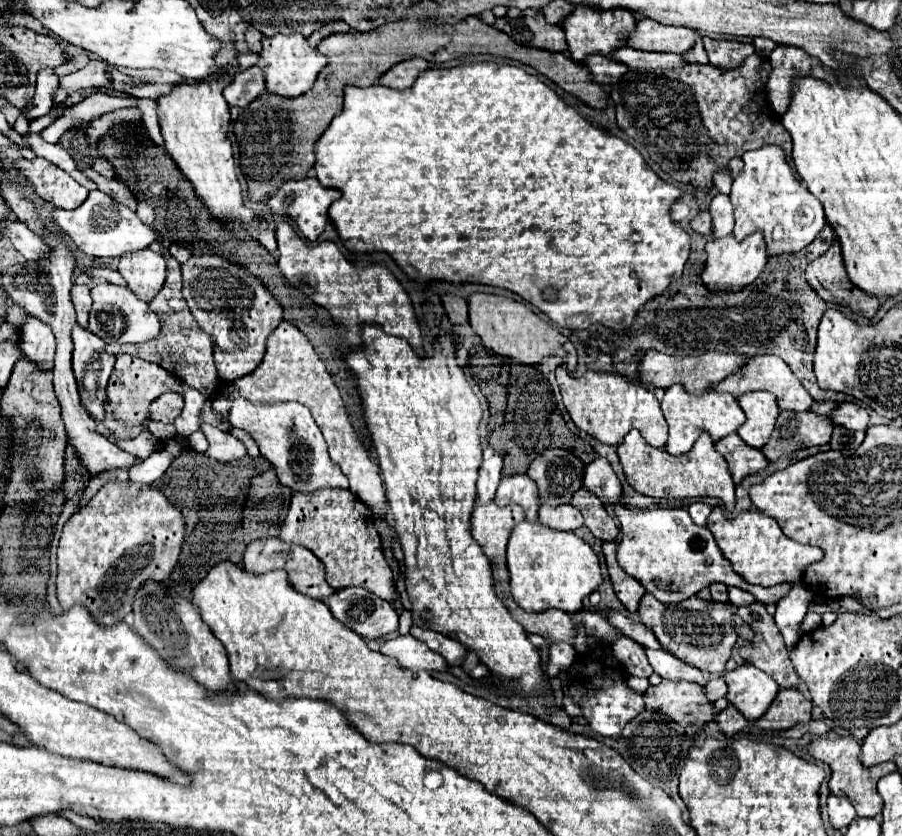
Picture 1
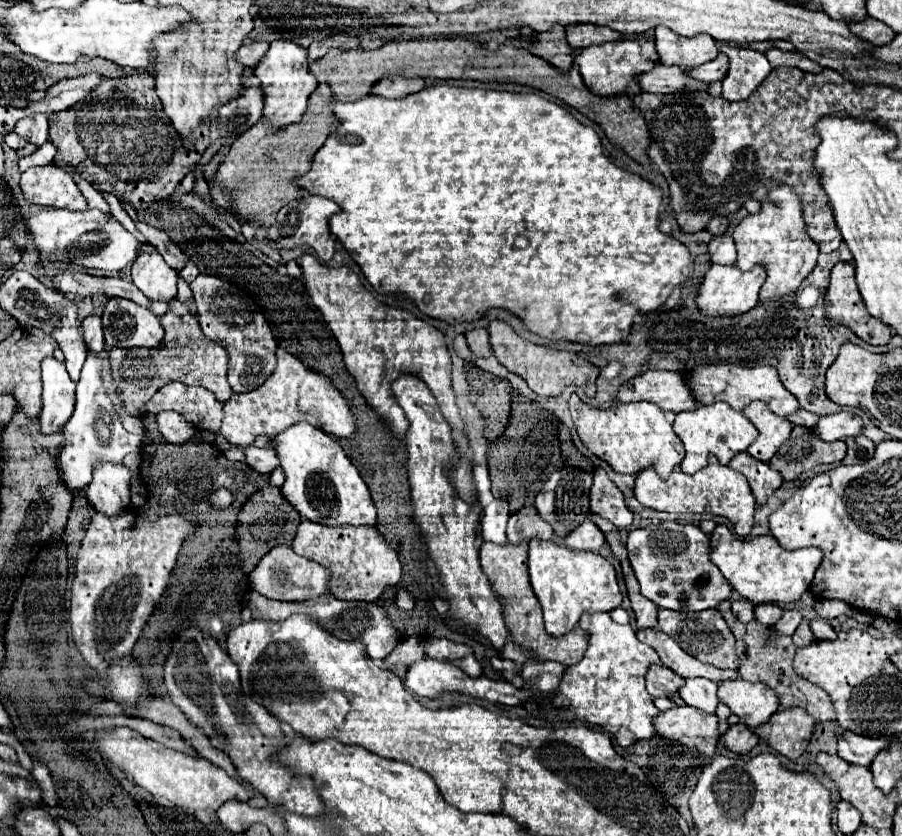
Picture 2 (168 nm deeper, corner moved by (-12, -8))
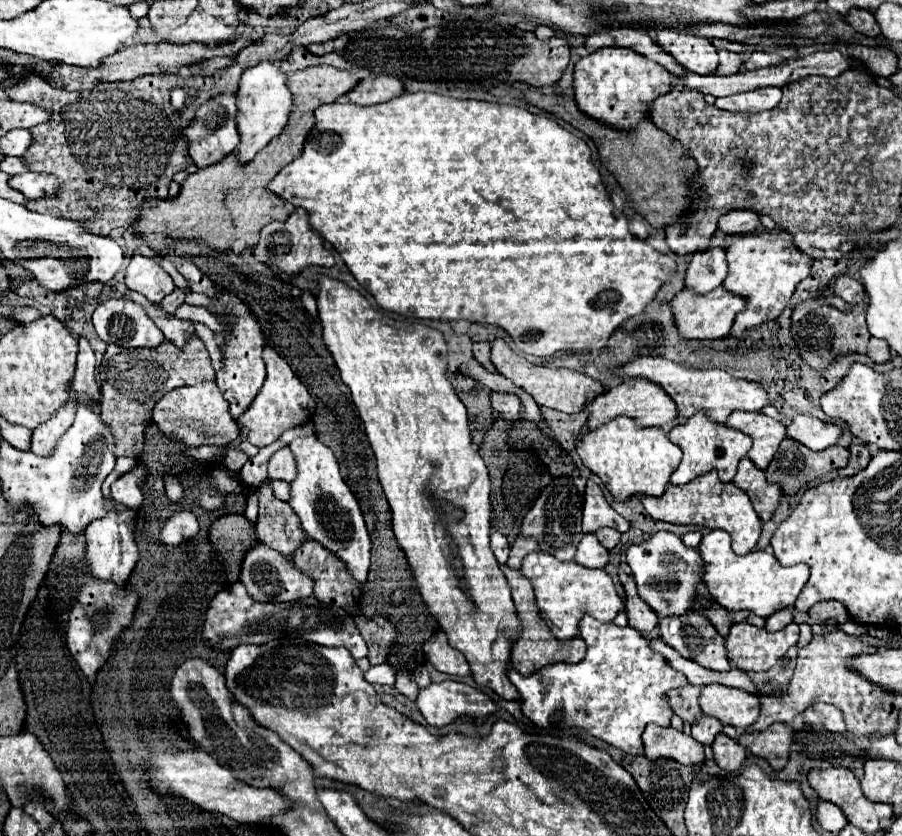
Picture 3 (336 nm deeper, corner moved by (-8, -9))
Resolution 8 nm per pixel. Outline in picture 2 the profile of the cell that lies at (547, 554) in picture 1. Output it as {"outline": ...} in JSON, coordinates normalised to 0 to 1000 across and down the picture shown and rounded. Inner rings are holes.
{"outline":[[[590,645],[585,657],[585,683],[592,712],[603,731],[603,750],[610,760],[625,760],[639,750],[645,733],[678,731],[690,721],[683,683],[663,661],[639,661],[627,652]]]}

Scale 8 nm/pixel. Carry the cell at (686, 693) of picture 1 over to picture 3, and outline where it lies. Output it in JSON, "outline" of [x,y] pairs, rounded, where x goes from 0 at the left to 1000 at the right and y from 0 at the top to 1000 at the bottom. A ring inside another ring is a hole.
{"outline":[[[718,866],[712,878],[714,904],[718,909],[743,907],[758,916],[769,916],[780,911],[780,892],[769,888],[767,880],[747,873],[745,868],[732,871],[727,866]]]}

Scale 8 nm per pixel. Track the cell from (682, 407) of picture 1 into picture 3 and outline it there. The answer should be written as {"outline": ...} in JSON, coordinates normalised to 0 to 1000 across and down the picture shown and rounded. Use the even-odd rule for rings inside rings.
{"outline":[[[772,495],[772,500],[765,500],[761,507],[749,510],[741,519],[741,524],[749,533],[754,533],[758,541],[754,557],[749,560],[749,565],[743,572],[743,579],[752,579],[752,581],[763,579],[765,574],[774,572],[776,567],[783,567],[787,562],[796,562],[800,577],[812,577],[812,572],[816,569],[818,553],[829,545],[829,538],[834,533],[831,522],[823,519],[820,514],[809,514],[805,507],[787,505],[780,495]]]}

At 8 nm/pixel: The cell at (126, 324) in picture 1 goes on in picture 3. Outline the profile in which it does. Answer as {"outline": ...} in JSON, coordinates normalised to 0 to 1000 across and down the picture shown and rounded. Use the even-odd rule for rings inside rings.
{"outline":[[[142,356],[111,364],[104,371],[102,383],[106,400],[118,411],[137,416],[173,416],[182,409],[180,395],[169,385],[162,371]]]}

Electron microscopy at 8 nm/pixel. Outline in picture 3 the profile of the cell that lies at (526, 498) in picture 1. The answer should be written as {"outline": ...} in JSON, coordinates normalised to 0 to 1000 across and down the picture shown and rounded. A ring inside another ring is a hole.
{"outline":[[[574,641],[572,648],[570,648],[570,653],[565,656],[565,667],[563,667],[561,675],[563,675],[565,679],[574,682],[576,675],[579,675],[579,670],[581,670],[581,665],[588,663],[588,660],[594,660],[594,658],[596,658],[596,651],[594,651],[590,644]]]}

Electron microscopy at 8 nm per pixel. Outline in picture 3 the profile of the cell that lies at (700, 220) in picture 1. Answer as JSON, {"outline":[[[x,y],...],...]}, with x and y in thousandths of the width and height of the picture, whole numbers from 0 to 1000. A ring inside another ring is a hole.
{"outline":[[[812,251],[796,263],[796,273],[805,280],[827,280],[840,275],[843,270],[843,258],[834,251]]]}

